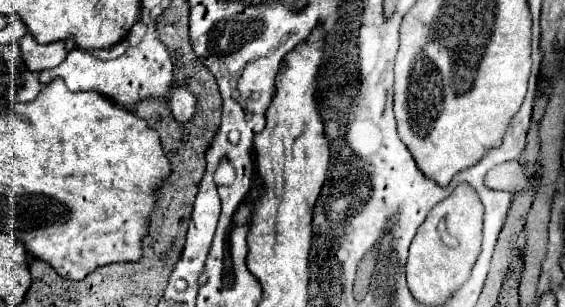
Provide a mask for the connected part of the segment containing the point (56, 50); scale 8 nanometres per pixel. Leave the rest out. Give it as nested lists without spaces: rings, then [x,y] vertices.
[[[26,34],[20,40],[20,48],[22,48],[22,58],[24,58],[26,66],[32,68],[32,72],[56,68],[64,60],[64,56],[68,54],[64,42],[38,44],[32,34]]]

